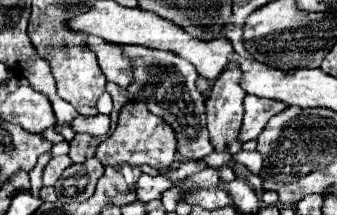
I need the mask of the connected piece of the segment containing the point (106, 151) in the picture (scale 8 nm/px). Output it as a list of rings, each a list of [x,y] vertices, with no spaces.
[[[129,101],[121,111],[119,111],[119,121],[115,131],[99,143],[95,157],[103,165],[119,165],[119,163],[129,163],[129,165],[151,165],[157,169],[165,169],[175,161],[177,155],[177,139],[173,127],[169,123],[163,123],[161,117],[149,113],[145,103],[141,101]]]

